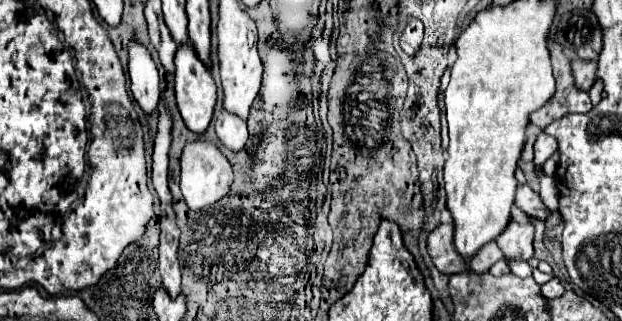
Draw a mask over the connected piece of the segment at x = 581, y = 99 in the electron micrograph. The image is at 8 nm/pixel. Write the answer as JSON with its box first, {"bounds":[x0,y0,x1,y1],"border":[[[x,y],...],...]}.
{"bounds":[530,40,592,128],"border":[[[548,40],[550,56],[552,56],[552,68],[554,68],[554,78],[556,78],[556,92],[542,106],[542,110],[530,114],[530,122],[536,124],[538,128],[546,128],[554,120],[570,114],[570,112],[590,112],[592,102],[588,98],[588,92],[578,90],[574,84],[570,60],[564,56],[562,48],[556,46],[552,40]]]}

